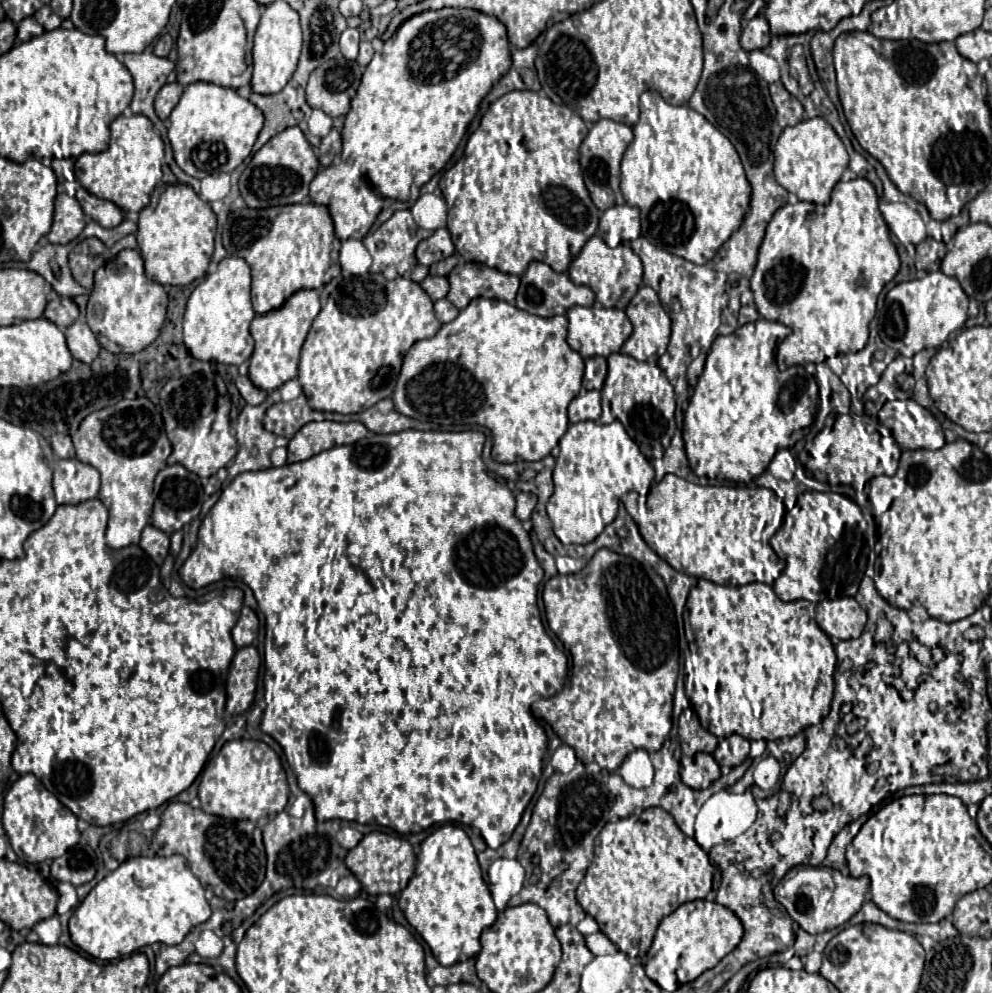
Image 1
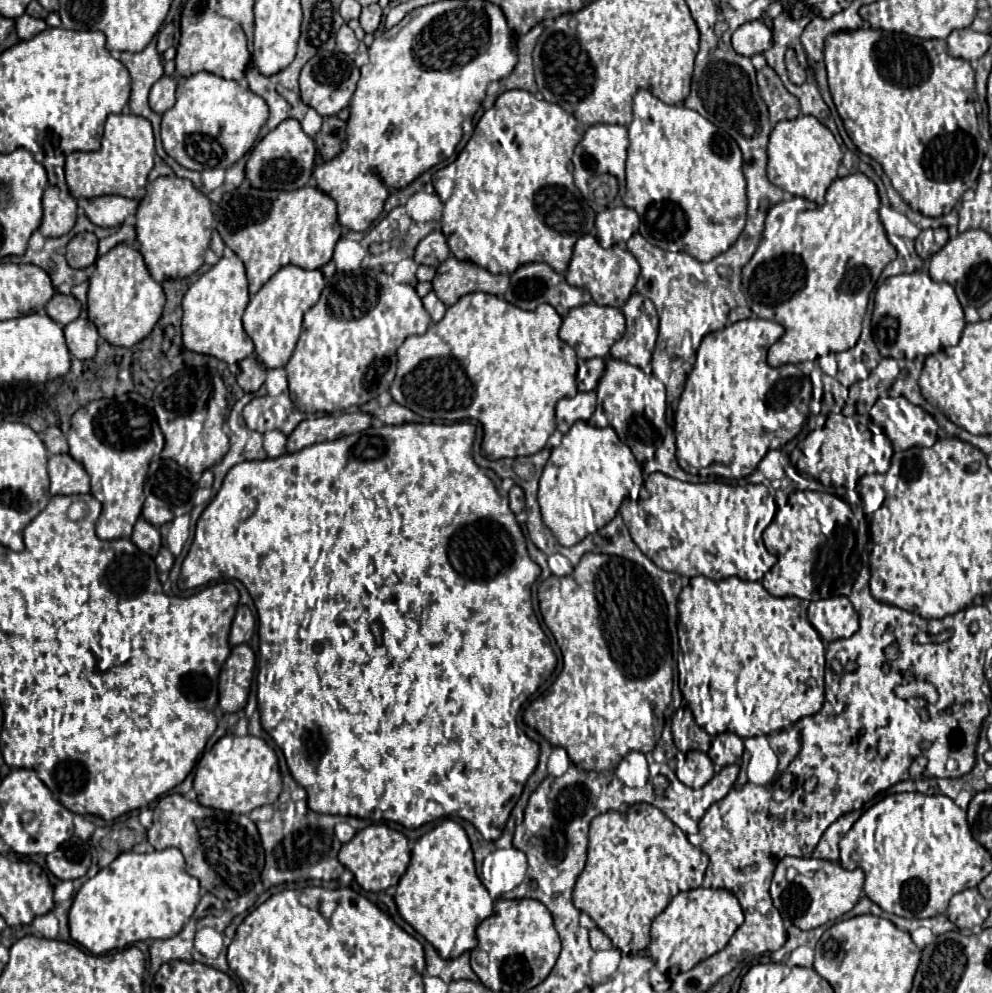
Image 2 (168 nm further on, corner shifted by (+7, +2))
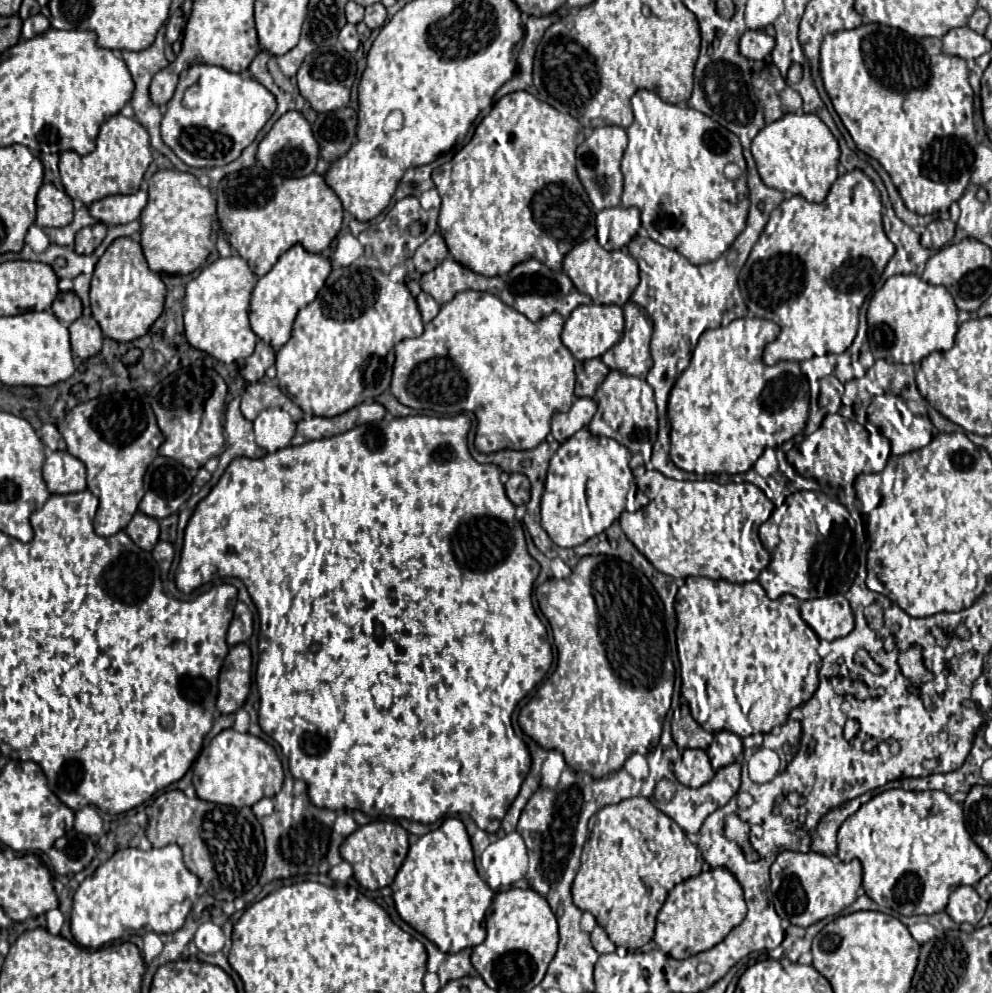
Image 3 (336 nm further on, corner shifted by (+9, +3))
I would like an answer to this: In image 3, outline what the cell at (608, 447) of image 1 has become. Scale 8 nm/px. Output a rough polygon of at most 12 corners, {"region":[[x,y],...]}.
{"region":[[578,430],[550,458],[542,528],[562,548],[649,503],[612,438]]}

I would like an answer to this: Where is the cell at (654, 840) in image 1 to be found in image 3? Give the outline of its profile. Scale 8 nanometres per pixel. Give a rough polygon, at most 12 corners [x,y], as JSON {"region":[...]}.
{"region":[[648,798],[590,818],[572,884],[616,946],[654,936],[702,852]]}

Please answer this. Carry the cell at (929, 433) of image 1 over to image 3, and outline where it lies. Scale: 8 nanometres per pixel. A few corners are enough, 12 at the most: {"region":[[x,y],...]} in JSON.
{"region":[[874,398],[874,426],[892,454],[928,446],[928,416],[914,416],[902,398]]}

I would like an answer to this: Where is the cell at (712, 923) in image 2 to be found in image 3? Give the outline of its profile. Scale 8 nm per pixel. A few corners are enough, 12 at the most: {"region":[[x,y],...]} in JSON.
{"region":[[728,870],[674,886],[654,942],[684,960],[720,944],[746,902]]}

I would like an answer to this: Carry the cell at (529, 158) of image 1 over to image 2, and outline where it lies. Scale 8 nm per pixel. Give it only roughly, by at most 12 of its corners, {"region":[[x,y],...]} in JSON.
{"region":[[504,91],[433,176],[452,255],[566,271],[586,125]]}

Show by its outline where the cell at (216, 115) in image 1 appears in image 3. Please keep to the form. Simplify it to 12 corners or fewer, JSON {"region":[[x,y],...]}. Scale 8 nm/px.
{"region":[[180,74],[164,144],[192,168],[234,162],[276,110],[254,78]]}

